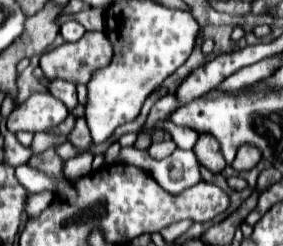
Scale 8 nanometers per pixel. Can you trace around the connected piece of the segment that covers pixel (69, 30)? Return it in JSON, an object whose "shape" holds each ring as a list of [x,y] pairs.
{"shape":[[[70,20],[70,22],[64,22],[62,26],[60,26],[60,34],[62,34],[62,38],[64,38],[64,42],[78,42],[82,36],[84,36],[84,26],[80,24],[80,22],[74,22],[74,20]]]}

